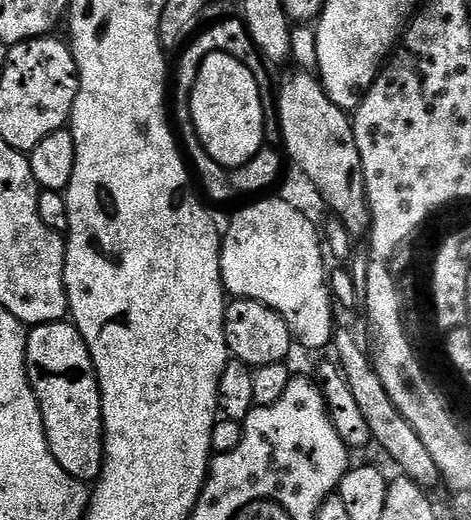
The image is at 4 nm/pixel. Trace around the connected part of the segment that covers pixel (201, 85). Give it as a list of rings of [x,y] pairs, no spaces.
[[[216,50],[203,58],[195,85],[191,91],[191,120],[203,149],[222,168],[240,168],[249,163],[263,147],[264,93],[257,86],[257,78],[237,58]]]

